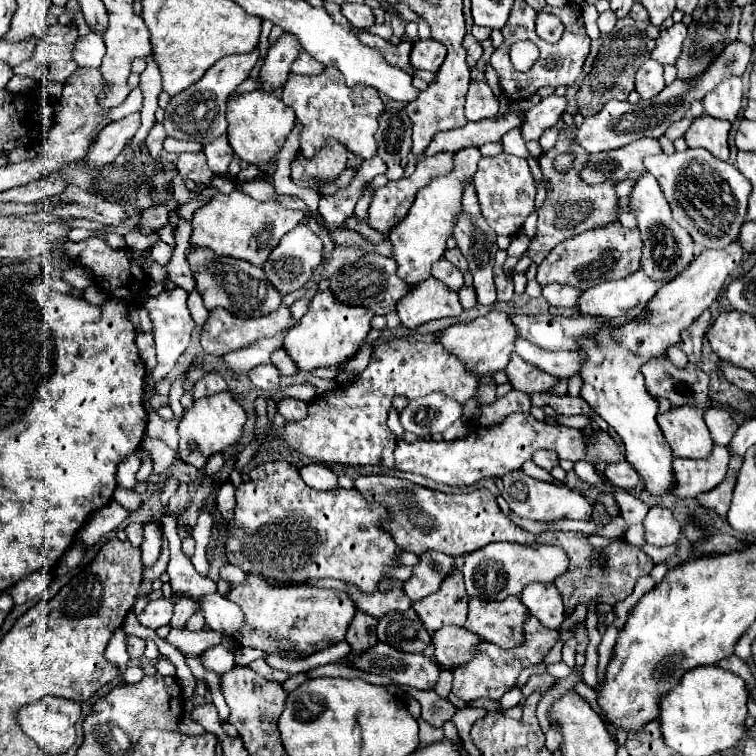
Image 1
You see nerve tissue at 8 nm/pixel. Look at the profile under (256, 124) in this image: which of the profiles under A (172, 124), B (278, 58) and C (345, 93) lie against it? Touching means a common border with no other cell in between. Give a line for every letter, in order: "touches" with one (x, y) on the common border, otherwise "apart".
A: touches (226, 113)
B: touches (269, 91)
C: touches (287, 105)

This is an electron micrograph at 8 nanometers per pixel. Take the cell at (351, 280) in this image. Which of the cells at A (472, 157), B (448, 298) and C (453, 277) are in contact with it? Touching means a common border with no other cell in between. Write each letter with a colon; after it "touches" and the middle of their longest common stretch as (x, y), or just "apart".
A: touches (399, 274)
B: touches (403, 297)
C: apart

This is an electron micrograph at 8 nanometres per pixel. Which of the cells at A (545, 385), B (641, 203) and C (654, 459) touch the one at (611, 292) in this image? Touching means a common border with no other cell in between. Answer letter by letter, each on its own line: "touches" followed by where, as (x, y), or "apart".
A: apart
B: touches (649, 277)
C: touches (651, 299)

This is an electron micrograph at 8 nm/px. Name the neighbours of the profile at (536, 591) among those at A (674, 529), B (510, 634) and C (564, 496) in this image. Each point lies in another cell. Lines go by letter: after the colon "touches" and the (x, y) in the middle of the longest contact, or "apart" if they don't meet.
A: apart
B: touches (524, 604)
C: apart

